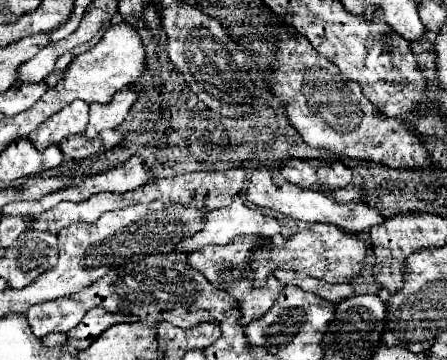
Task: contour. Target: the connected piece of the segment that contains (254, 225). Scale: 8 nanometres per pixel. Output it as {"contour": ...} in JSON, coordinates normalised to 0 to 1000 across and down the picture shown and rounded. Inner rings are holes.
{"contour":[[[526,544],[512,578],[468,589],[459,600],[459,633],[436,656],[405,667],[391,694],[423,703],[468,678],[512,678],[539,650],[606,661],[624,644],[629,622],[615,606],[588,594],[584,583],[557,578],[548,561],[539,561],[539,544]]]}

